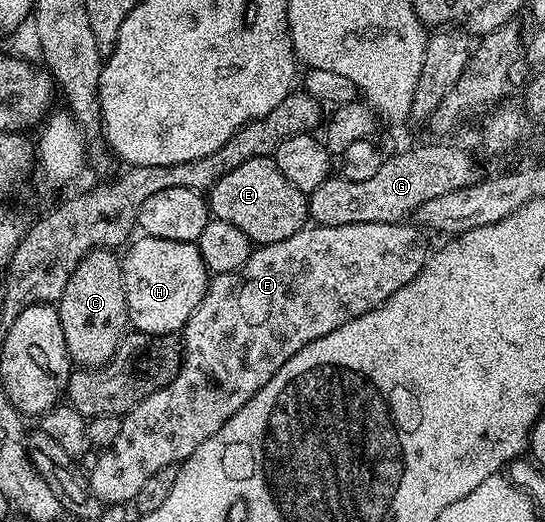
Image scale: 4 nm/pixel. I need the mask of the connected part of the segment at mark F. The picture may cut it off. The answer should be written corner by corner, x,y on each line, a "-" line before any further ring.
400,222
397,224
350,224
340,228
305,226
297,234
293,234
293,238
285,238
281,242
256,247
250,258
237,270
214,273
208,279
205,298
201,298
197,310
193,310
189,322
183,327
181,333
183,365
179,367
178,374
161,390
146,396
143,401
135,405
132,412
122,417
121,434
117,434
117,442
113,442
109,450
110,455
115,455
115,464
99,464
92,472
89,472
91,491
103,501
104,505
134,501
137,490
141,490
141,486
145,486
145,482
149,482
149,478
153,478
157,470
165,470
169,461
176,466
182,464
184,460
191,457
193,450
197,450
197,446
201,446
201,442
213,438
213,434
217,434
217,430
221,430
221,426
225,426
225,422
229,422
229,418
233,418
233,414
237,414
237,410
241,410
241,406
245,406
245,402
249,402
249,398
253,398
253,394
257,394
257,390
261,390
261,386
265,386
265,382
269,382
269,378
273,378
273,374
277,374
277,370
281,370
281,366
285,366
285,362
289,362
289,358
297,354
297,350
337,330
337,326
381,306
390,296
397,294
401,286
413,282
413,278
417,278
417,274
423,269
425,255
423,256
423,244
419,241
420,229
410,228
409,225
410,223

